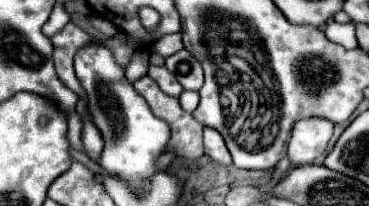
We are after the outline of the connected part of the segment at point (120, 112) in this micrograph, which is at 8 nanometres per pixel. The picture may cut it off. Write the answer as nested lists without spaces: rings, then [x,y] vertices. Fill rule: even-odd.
[[[89,44],[75,54],[75,74],[89,96],[89,110],[95,126],[101,130],[105,148],[101,152],[101,168],[115,172],[121,180],[141,186],[157,172],[155,158],[169,140],[167,122],[153,116],[147,102],[127,82],[121,66],[115,64],[111,50],[101,44]]]

